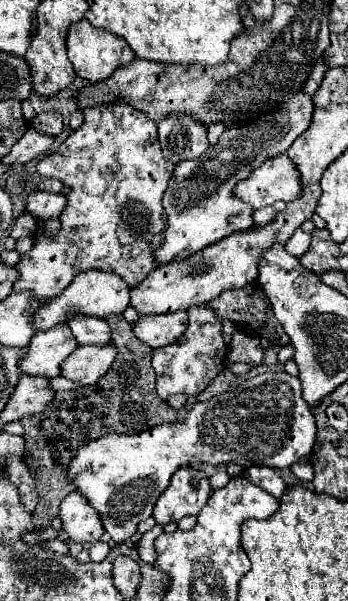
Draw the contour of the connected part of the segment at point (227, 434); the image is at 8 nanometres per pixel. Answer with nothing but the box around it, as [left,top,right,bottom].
[69,372,315,544]

